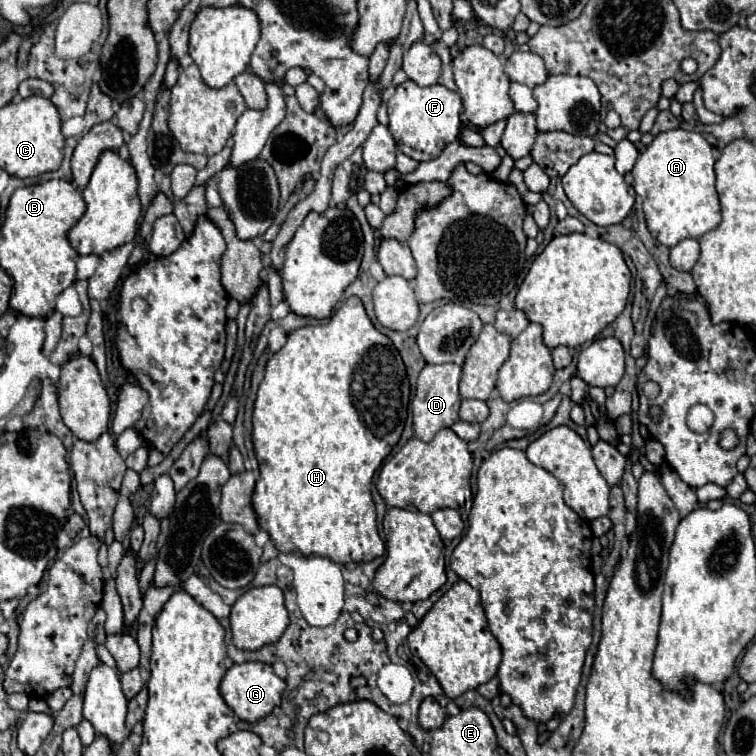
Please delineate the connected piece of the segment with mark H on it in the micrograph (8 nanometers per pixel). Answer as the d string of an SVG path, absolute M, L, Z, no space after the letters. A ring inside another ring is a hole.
M349 297L341 301L341 307L335 309L335 313L329 317L329 321L321 325L305 325L289 333L287 343L267 361L265 365L265 377L259 385L255 409L253 409L253 447L259 461L261 477L255 485L253 493L253 507L259 517L259 527L271 535L271 541L275 547L283 553L289 551L301 551L303 555L321 555L335 563L365 563L375 557L381 557L385 553L385 543L379 537L377 531L377 517L375 517L375 503L371 499L371 481L377 471L377 467L383 463L383 459L391 453L393 445L399 441L405 419L407 419L407 407L409 407L409 379L405 373L405 365L401 361L399 351L393 347L391 339L375 329L371 319L365 313L365 307L359 297Z

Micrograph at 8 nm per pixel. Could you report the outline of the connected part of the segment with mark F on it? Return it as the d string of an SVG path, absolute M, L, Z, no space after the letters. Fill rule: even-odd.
M407 79L405 83L397 85L395 93L389 97L387 113L389 131L393 133L397 149L415 161L431 161L439 157L439 153L459 137L461 97L443 85L419 87Z

